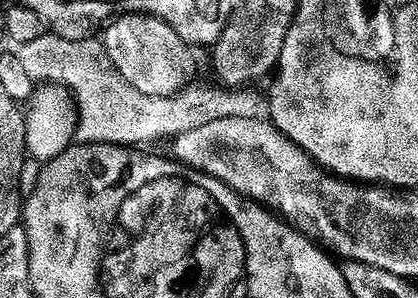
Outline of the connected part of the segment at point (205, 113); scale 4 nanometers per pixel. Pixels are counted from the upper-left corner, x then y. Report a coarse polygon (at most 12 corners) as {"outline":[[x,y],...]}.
{"outline":[[99,39],[19,45],[76,101],[76,140],[148,146],[214,118],[268,119],[252,86],[147,96]]}

